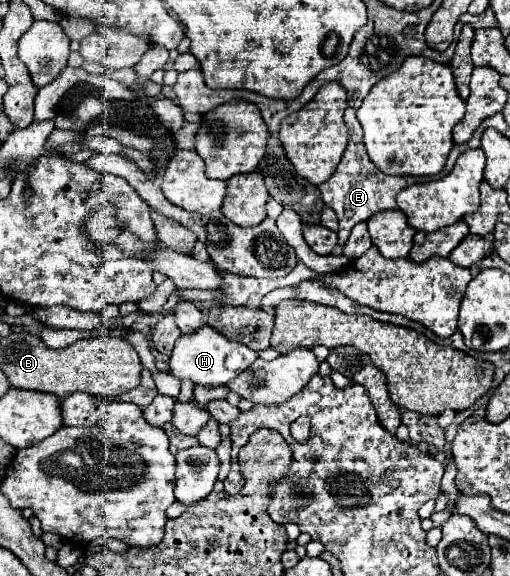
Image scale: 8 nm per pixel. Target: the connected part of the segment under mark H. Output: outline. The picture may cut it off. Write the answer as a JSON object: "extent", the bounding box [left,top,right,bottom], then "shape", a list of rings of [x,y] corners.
{"extent":[169,325,257,387],"shape":[[[205,325],[197,333],[181,335],[181,339],[175,343],[169,365],[171,365],[171,375],[179,381],[189,379],[193,385],[217,387],[217,385],[227,385],[241,371],[245,371],[255,359],[257,359],[257,353],[253,349],[241,343],[233,343],[227,337],[223,337],[219,331],[215,331],[213,327]]]}

